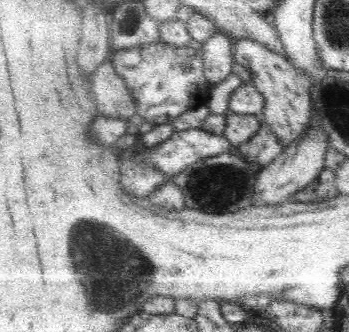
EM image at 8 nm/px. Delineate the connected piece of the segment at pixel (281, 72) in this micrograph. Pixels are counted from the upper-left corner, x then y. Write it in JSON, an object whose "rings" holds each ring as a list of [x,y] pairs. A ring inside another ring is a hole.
{"rings":[[[233,39],[234,62],[251,73],[251,84],[265,99],[264,122],[287,146],[295,142],[313,122],[310,89],[313,87],[309,75],[301,73],[287,61],[283,55],[267,49],[263,44],[253,40]]]}

